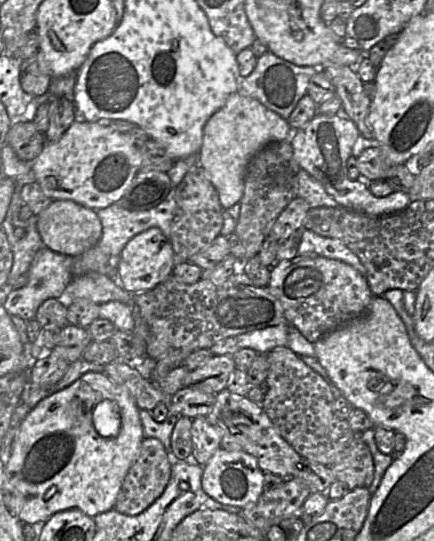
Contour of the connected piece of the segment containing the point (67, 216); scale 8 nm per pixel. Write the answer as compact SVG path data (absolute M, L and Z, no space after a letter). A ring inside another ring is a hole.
M54 200L37 215L43 244L54 252L78 256L94 247L102 236L102 225L95 210L71 200Z

